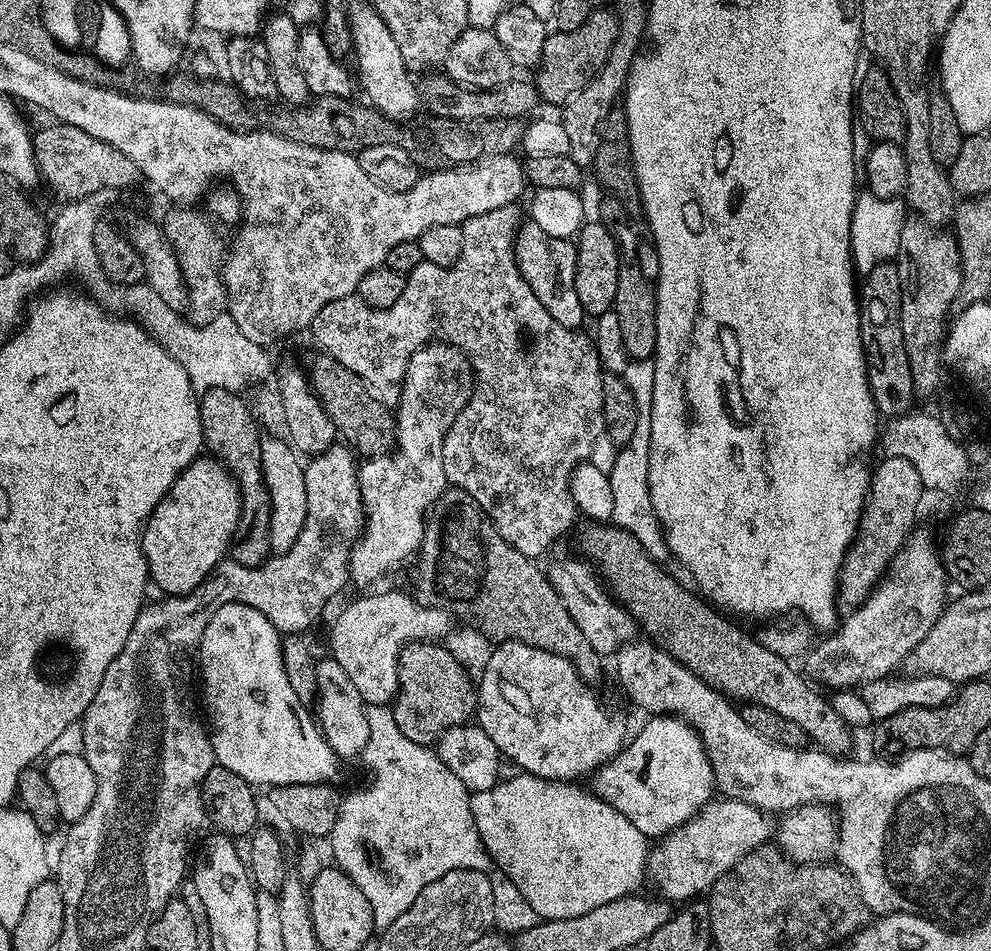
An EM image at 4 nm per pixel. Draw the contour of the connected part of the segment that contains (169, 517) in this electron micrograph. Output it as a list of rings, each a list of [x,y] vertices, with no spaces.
[[[201,454],[170,486],[158,506],[142,525],[140,545],[148,563],[148,574],[153,585],[161,588],[164,596],[185,596],[195,590],[208,575],[229,555],[232,535],[238,526],[240,491],[228,469],[211,454]]]

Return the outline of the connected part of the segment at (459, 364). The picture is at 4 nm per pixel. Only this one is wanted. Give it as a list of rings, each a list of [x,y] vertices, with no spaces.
[[[425,346],[413,353],[405,370],[404,382],[399,385],[400,409],[394,412],[394,428],[428,428],[447,433],[449,423],[469,407],[473,387],[474,373],[469,360],[462,361],[451,349]]]

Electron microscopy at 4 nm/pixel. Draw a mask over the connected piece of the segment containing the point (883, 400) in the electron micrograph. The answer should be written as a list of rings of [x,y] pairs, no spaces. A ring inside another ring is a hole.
[[[885,262],[863,277],[863,284],[858,290],[860,301],[860,342],[864,348],[864,366],[867,369],[868,390],[876,411],[881,417],[895,418],[903,416],[913,407],[912,371],[902,338],[902,286],[898,283],[898,270],[895,263]]]

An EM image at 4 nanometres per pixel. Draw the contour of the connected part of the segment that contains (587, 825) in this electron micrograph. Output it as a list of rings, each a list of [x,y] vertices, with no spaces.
[[[515,775],[509,780],[501,779],[490,790],[471,793],[468,805],[493,865],[522,890],[522,898],[534,906],[541,920],[578,918],[639,889],[636,887],[646,876],[650,840],[630,818],[618,814],[614,806],[599,800],[591,791],[583,792],[579,783]]]

